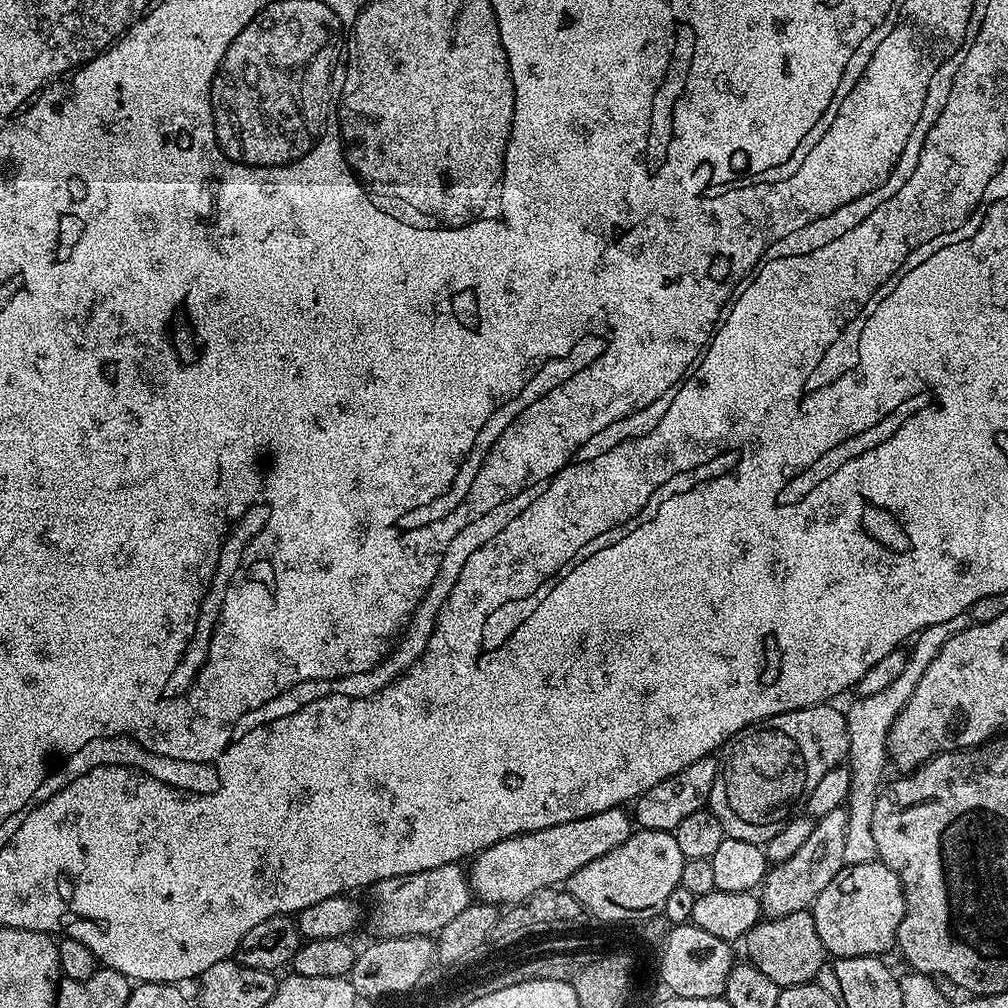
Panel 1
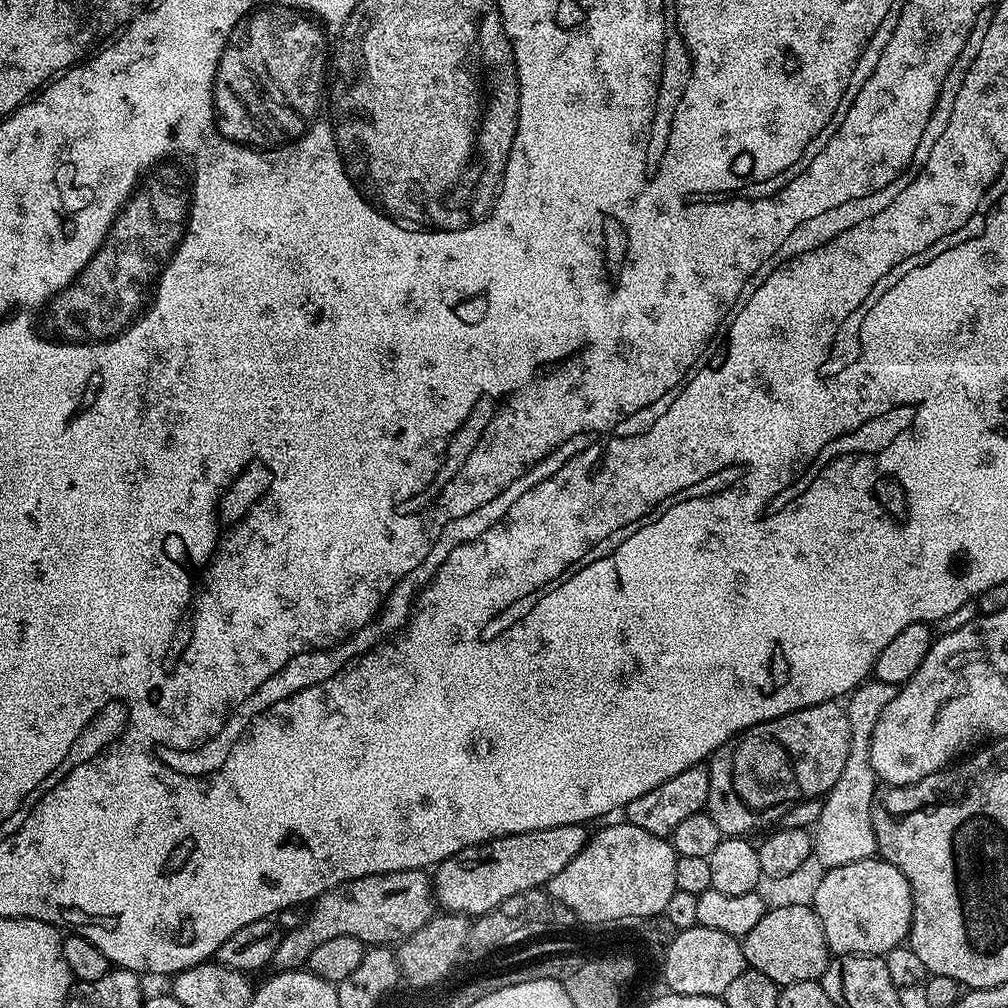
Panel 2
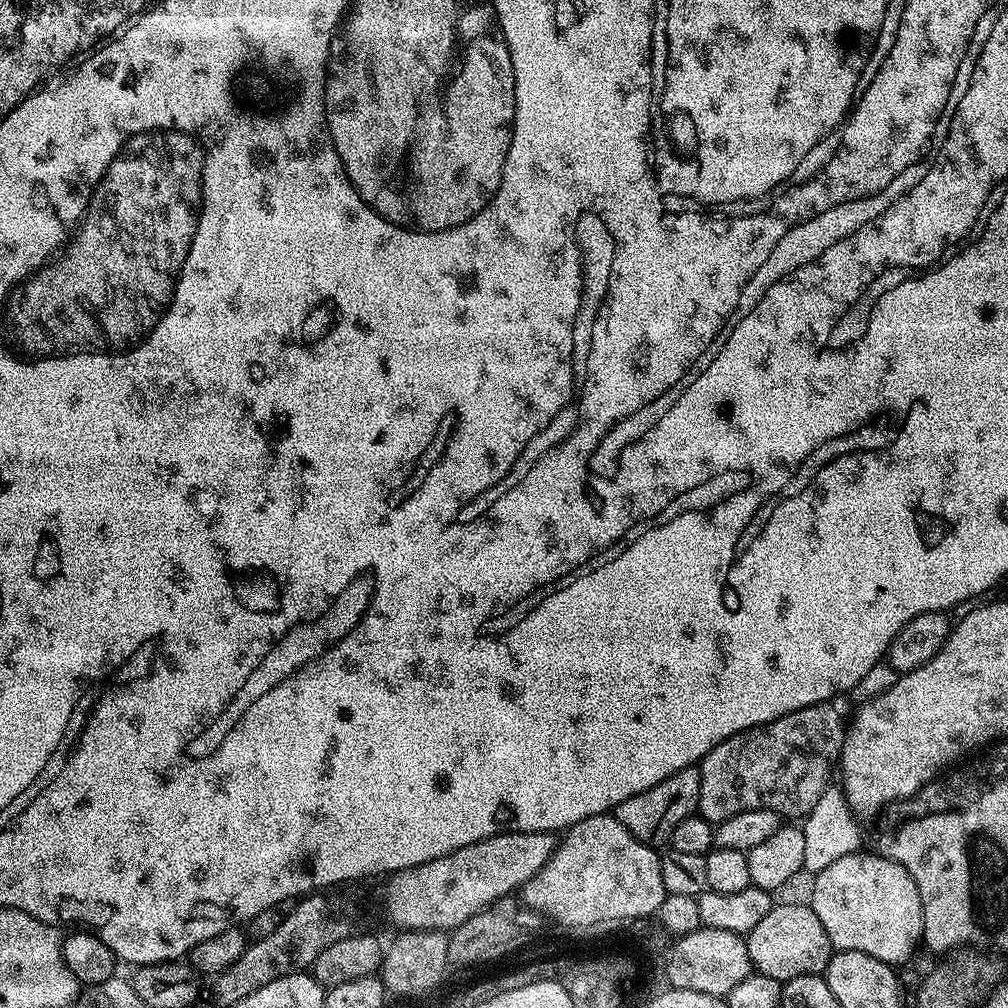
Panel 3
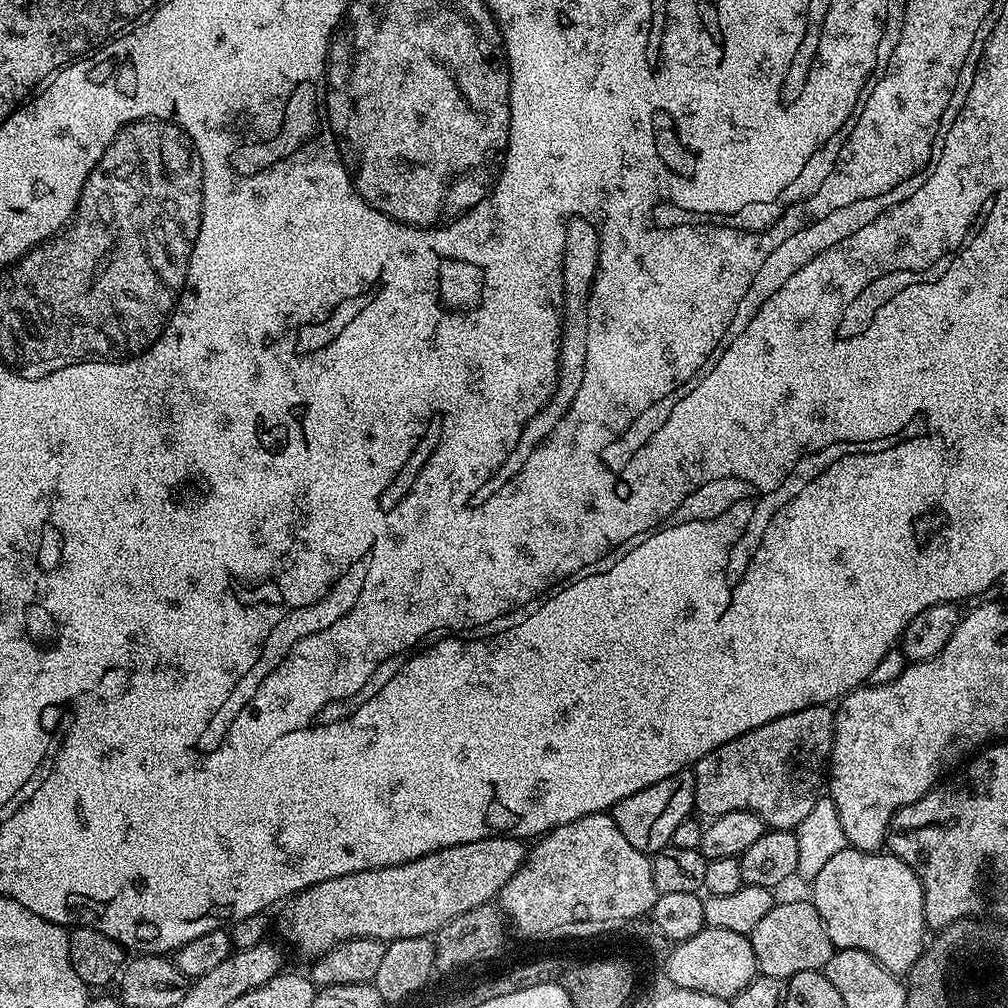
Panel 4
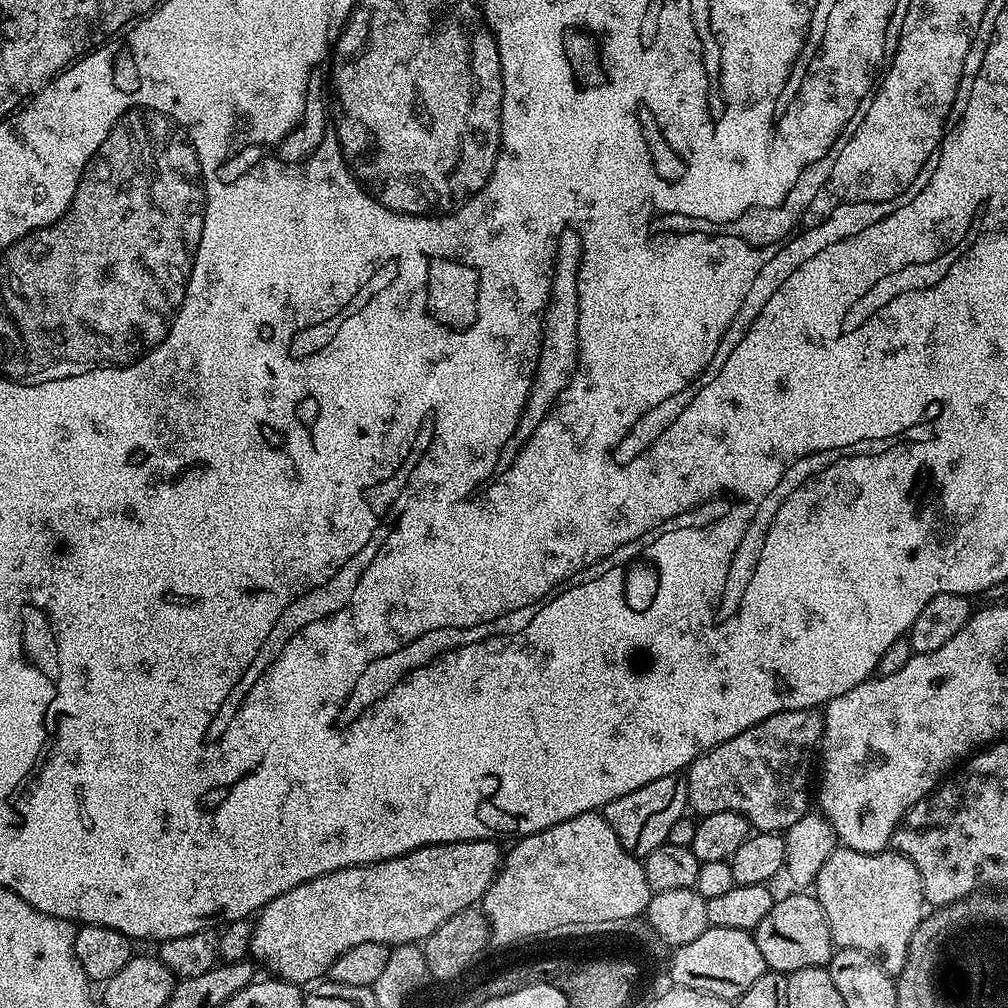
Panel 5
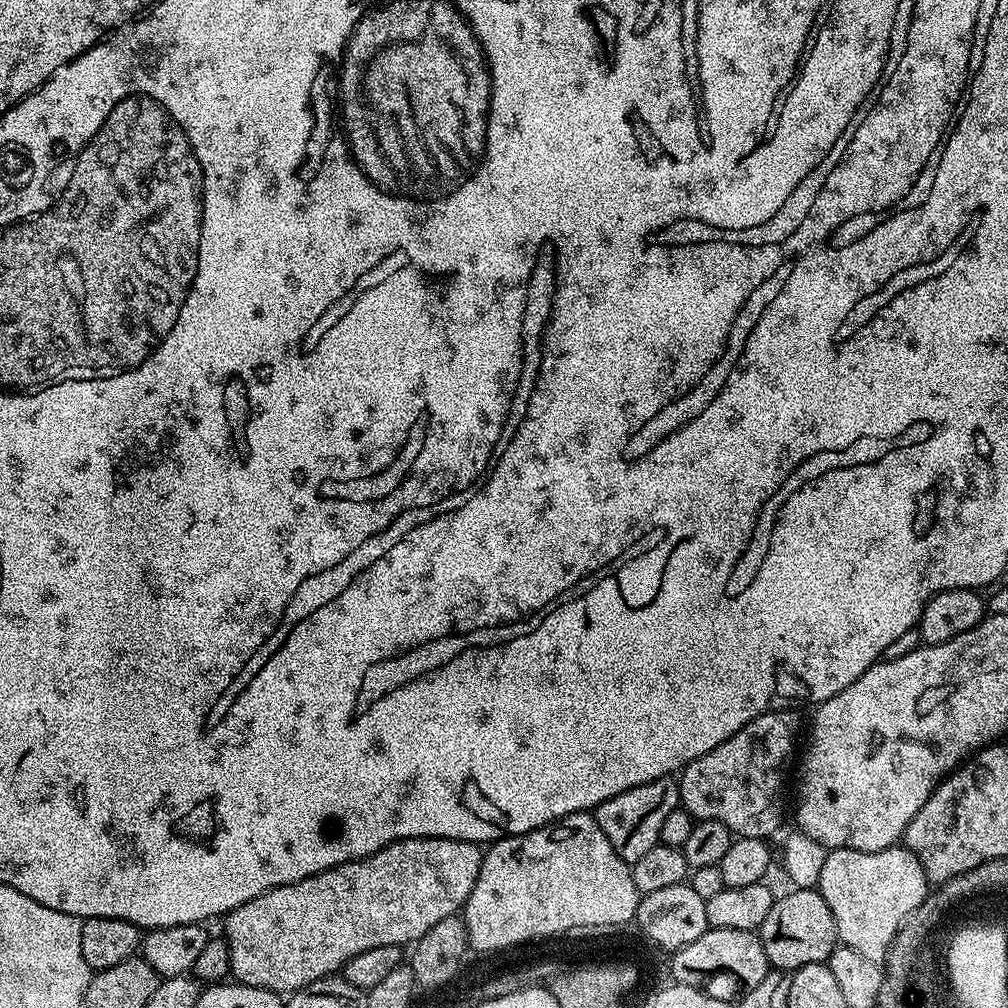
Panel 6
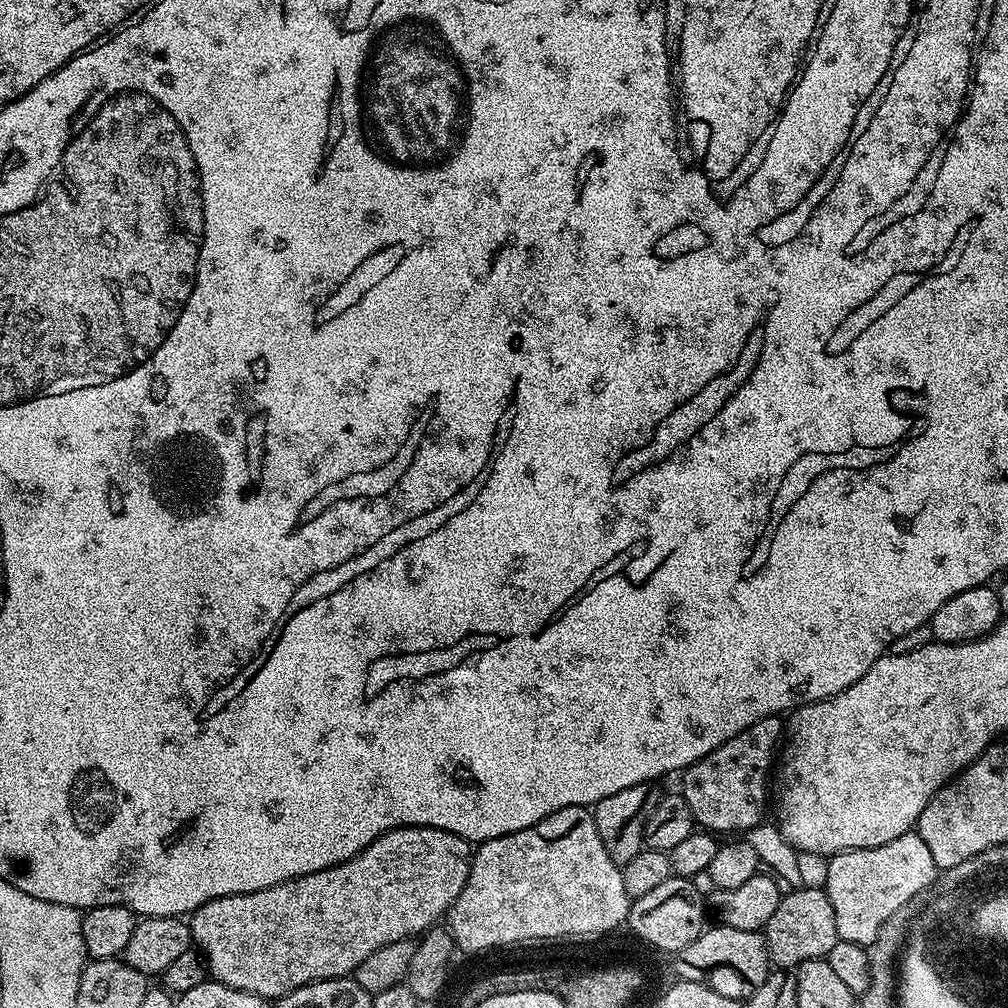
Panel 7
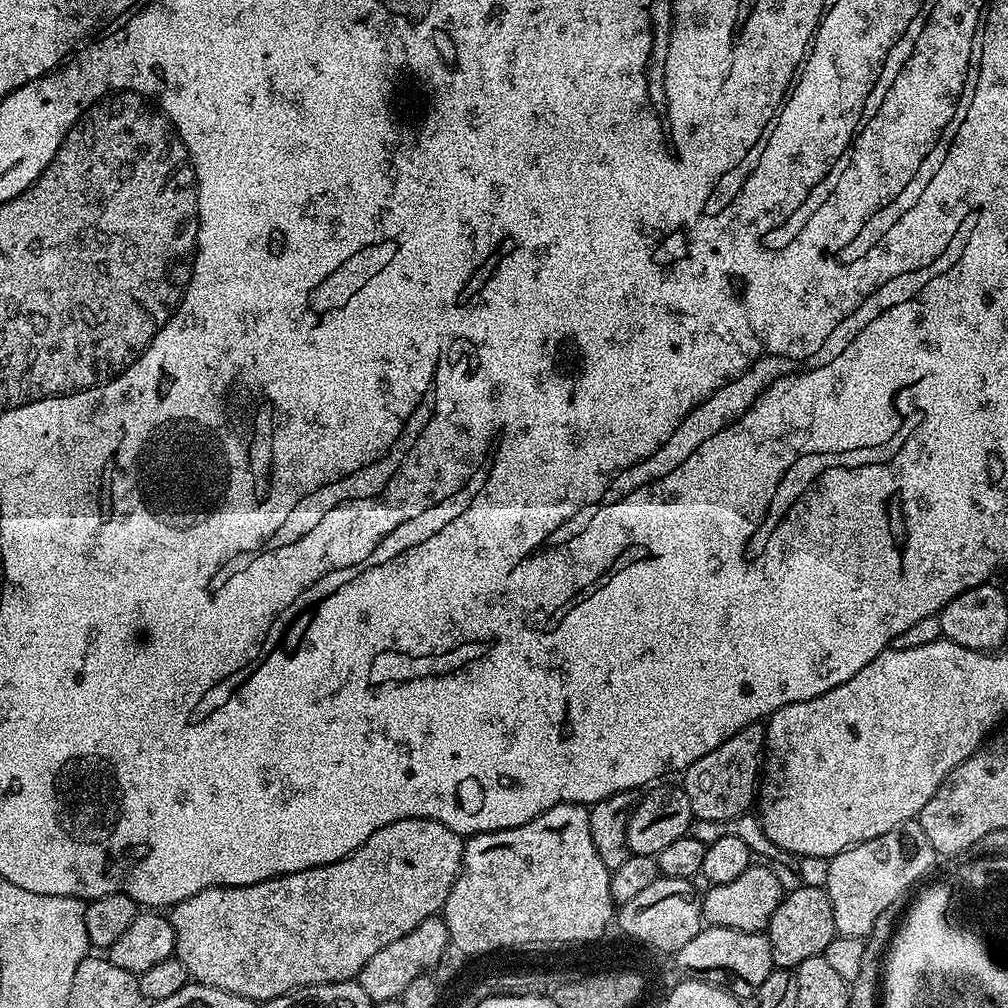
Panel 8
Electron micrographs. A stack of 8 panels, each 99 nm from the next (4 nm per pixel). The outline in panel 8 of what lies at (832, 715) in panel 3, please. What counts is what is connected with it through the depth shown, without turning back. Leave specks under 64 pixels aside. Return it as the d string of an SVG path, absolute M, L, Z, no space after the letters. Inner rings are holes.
M757 722L738 730L734 738L726 738L722 746L710 750L698 762L684 769L682 787L690 798L690 810L698 820L737 820L753 807L762 779L762 765L766 755L766 728Z

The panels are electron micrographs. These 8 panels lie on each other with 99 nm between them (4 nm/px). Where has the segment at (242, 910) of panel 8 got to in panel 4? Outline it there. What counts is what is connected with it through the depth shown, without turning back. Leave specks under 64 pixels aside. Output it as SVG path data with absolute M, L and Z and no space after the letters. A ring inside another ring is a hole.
M511 834L507 836L488 836L484 840L478 842L466 842L458 846L450 846L449 848L439 848L436 852L428 852L422 858L411 860L405 864L395 864L394 866L386 866L385 868L375 868L374 870L362 870L354 874L346 874L342 878L330 878L326 882L318 882L314 886L310 886L305 892L297 892L291 897L288 909L284 912L284 921L281 922L280 928L284 931L284 936L307 958L315 958L321 956L323 952L329 952L334 945L341 944L343 940L353 940L354 938L374 938L375 940L383 940L391 942L393 940L401 940L402 938L418 938L419 936L431 937L440 931L442 926L446 926L454 918L458 918L458 914L466 914L466 910L474 910L474 906L482 906L489 902L495 901L499 897L500 891L506 886L506 882L510 882L510 878L514 878L514 874L522 865L526 855L525 841Z

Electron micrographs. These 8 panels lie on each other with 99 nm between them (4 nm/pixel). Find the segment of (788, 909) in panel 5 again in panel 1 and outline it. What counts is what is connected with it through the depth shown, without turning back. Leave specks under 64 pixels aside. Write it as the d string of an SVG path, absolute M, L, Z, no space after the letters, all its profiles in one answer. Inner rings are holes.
M805 910L786 914L782 918L764 918L756 924L742 941L742 947L748 951L747 963L753 964L770 982L777 984L780 989L813 983L819 977L822 966L826 963L826 953L822 946L822 938L818 938L818 926L814 926L811 911Z

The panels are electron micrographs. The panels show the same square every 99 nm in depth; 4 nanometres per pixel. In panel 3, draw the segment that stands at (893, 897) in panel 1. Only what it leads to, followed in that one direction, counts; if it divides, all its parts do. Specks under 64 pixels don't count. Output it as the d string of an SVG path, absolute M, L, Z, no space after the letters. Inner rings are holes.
M852 852L846 858L838 858L838 862L830 862L826 870L815 873L814 896L810 907L814 914L818 914L818 922L822 922L833 949L842 952L862 950L862 954L870 954L870 958L901 966L900 964L911 958L912 951L916 947L919 949L922 944L922 898L918 898L918 886L914 886L914 878L910 878L902 865L886 859L885 856L869 852Z

